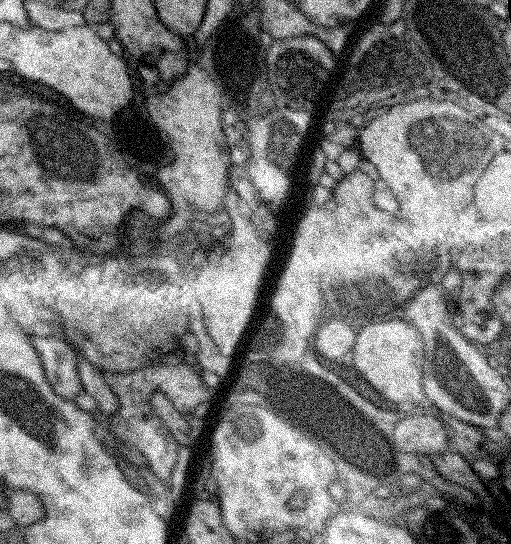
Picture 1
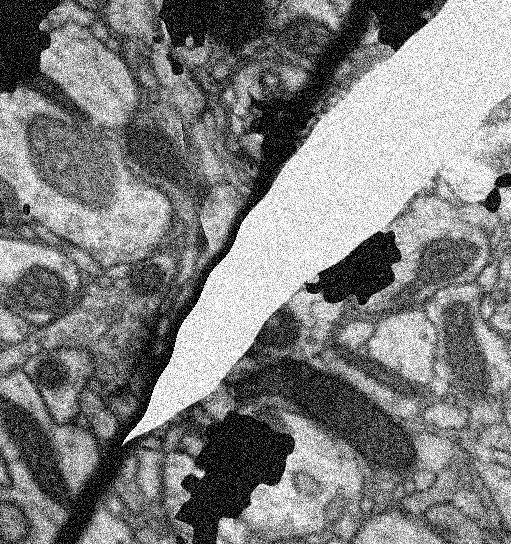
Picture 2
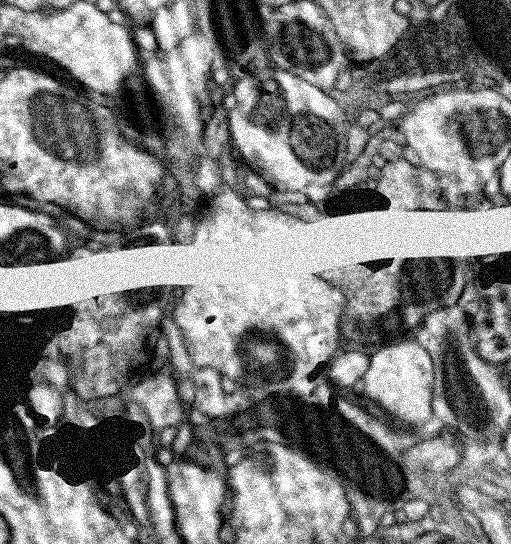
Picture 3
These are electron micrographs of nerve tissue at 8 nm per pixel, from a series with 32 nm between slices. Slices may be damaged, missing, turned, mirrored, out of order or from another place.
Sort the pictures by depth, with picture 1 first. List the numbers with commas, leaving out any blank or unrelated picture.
1, 3, 2

